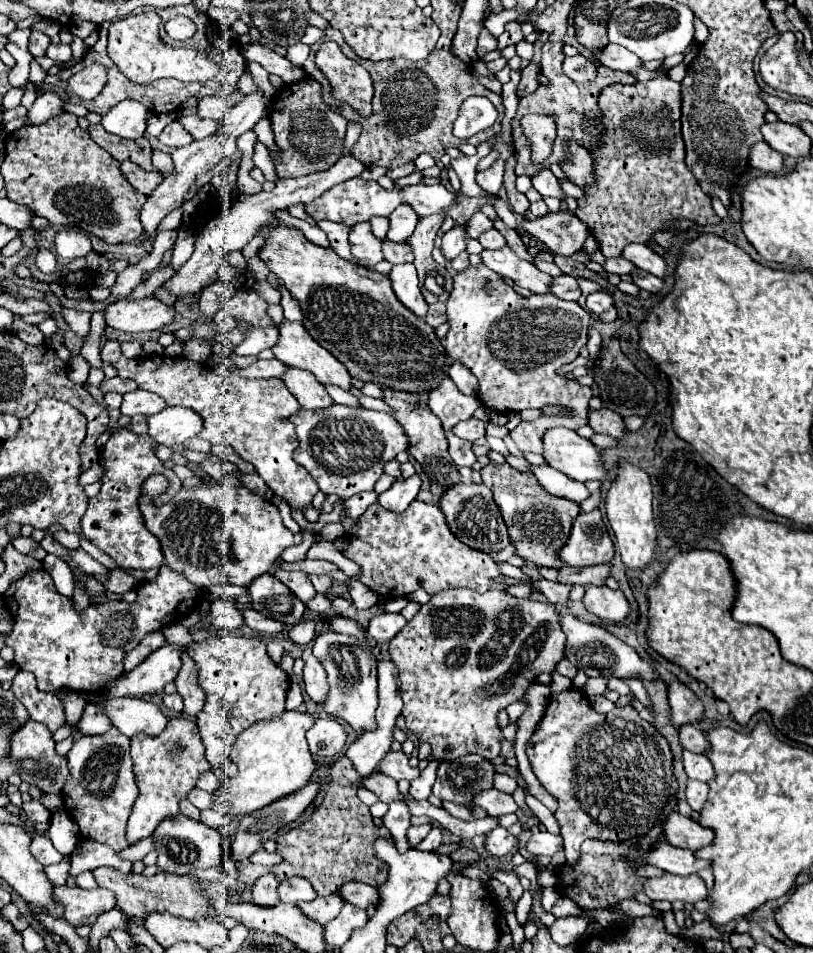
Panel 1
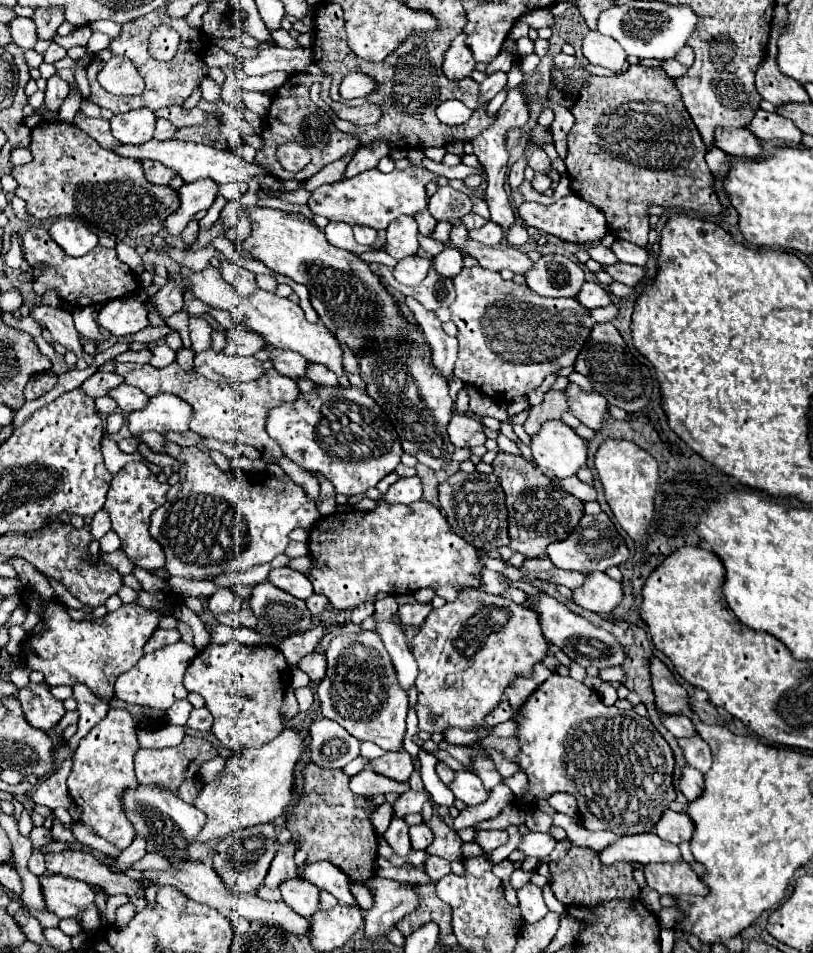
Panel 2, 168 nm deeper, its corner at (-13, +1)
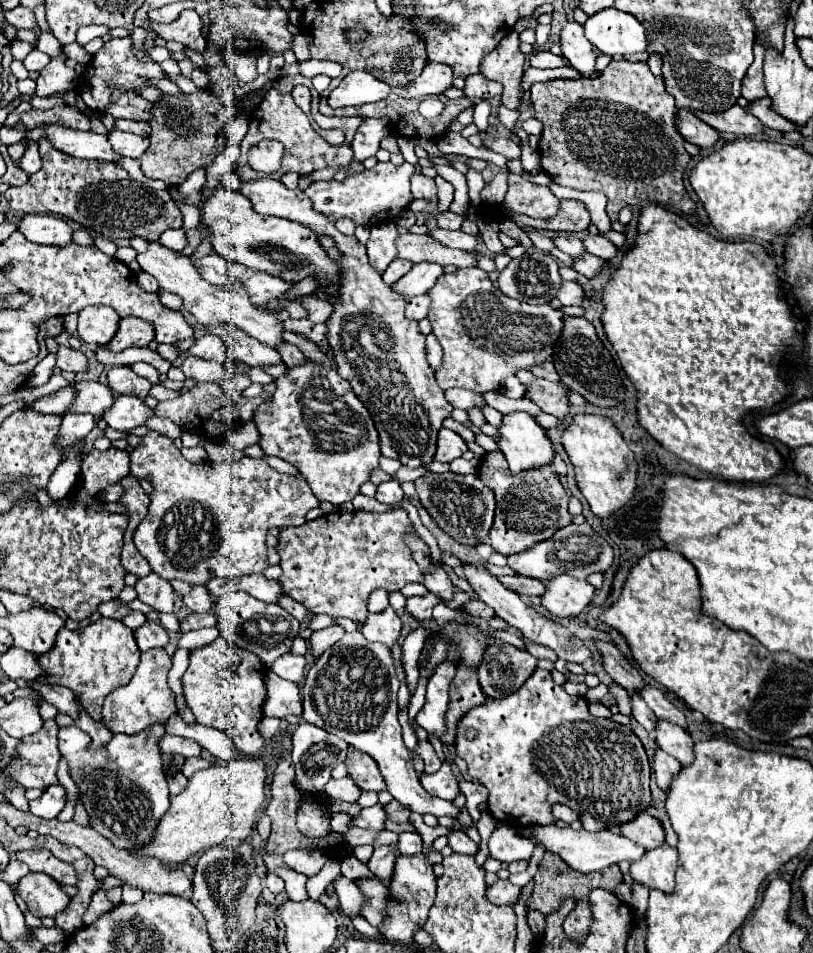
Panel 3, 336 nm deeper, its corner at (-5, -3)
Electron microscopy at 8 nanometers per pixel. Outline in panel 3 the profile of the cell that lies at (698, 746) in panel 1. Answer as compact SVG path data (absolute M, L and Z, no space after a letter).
M630 694L630 706L632 706L632 716L638 724L642 724L648 732L654 732L654 724L656 724L656 716L650 708L646 708L646 702L636 696L636 694Z

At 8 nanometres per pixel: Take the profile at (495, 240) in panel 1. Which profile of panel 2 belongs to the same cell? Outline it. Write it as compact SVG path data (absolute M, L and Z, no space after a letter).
M488 222L486 226L482 226L478 230L470 230L470 238L476 242L482 242L482 244L500 244L506 240L506 234L498 224Z

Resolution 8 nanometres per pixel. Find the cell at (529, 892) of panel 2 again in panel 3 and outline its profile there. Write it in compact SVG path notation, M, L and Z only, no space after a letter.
M496 880L494 884L490 884L486 888L486 898L490 898L492 904L502 906L502 904L514 904L514 900L518 898L520 888L510 884L508 880Z

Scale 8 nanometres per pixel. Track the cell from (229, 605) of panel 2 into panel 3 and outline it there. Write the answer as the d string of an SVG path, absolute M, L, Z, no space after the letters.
M194 586L190 590L190 594L182 596L182 602L192 612L210 612L212 606L214 606L214 600L212 600L212 596L208 594L208 590L204 586Z

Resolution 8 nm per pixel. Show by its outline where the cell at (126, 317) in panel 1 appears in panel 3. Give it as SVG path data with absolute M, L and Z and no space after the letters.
M90 306L78 312L78 338L86 344L102 346L118 330L118 314L110 306Z

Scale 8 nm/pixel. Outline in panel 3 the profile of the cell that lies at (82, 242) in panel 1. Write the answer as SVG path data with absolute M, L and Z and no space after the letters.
M26 214L20 218L18 230L24 232L26 240L34 244L68 244L72 242L72 228L58 216L50 214Z

